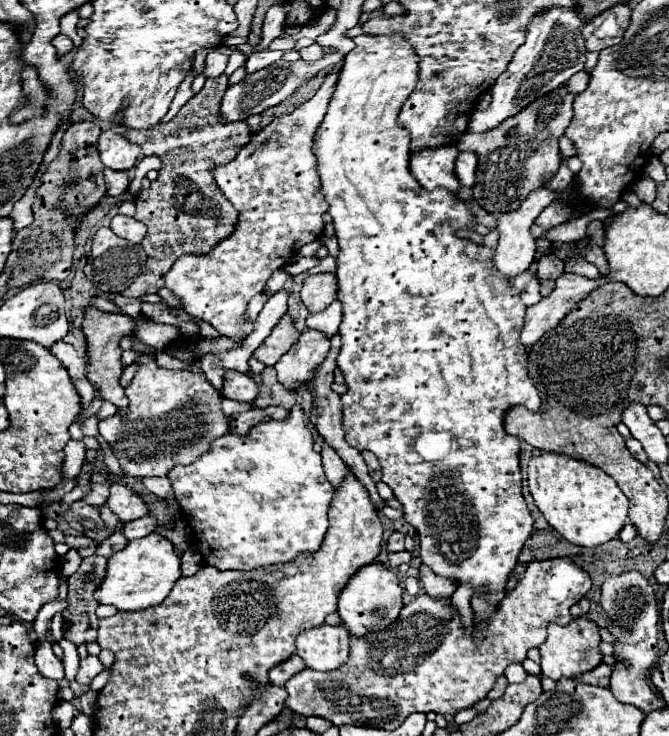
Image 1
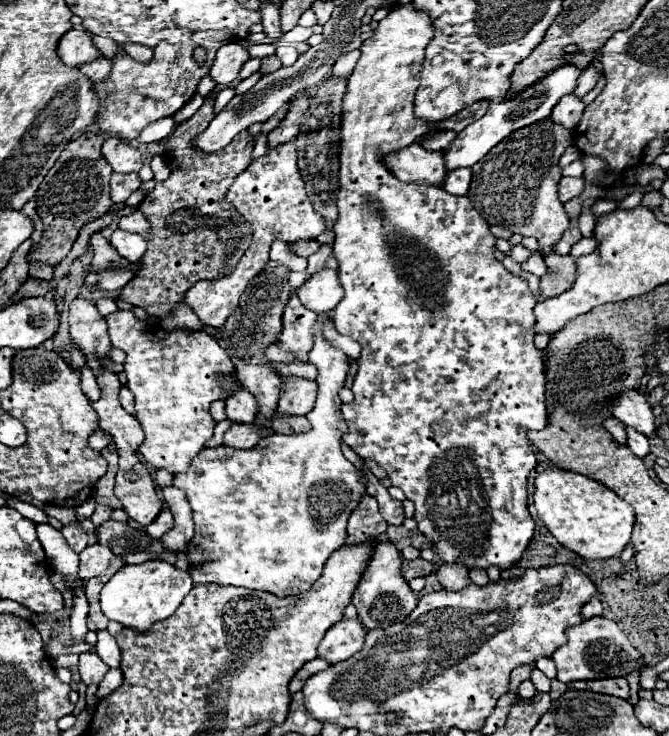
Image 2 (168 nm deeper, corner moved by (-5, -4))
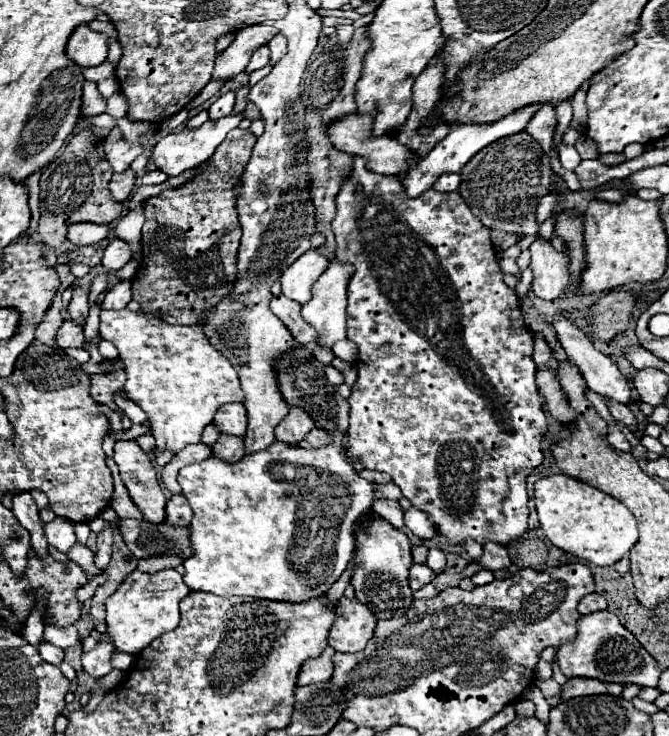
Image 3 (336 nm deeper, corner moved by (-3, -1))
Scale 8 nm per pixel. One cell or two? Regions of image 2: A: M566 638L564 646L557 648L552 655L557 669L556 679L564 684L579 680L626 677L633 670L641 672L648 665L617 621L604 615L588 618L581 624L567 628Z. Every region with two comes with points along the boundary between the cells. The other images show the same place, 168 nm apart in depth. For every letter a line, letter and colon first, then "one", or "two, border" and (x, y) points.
A: one

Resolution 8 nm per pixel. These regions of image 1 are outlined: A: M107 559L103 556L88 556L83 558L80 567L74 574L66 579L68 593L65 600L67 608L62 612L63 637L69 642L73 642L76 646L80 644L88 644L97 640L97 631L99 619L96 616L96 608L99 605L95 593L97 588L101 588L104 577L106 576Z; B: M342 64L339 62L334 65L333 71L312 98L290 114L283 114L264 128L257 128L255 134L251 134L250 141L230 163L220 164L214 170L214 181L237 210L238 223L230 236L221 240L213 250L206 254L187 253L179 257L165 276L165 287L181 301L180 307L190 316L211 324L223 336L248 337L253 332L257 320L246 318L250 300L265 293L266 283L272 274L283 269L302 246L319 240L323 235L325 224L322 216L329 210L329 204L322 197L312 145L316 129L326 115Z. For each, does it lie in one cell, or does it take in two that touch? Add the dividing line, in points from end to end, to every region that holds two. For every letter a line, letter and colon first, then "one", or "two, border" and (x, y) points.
A: one
B: one

